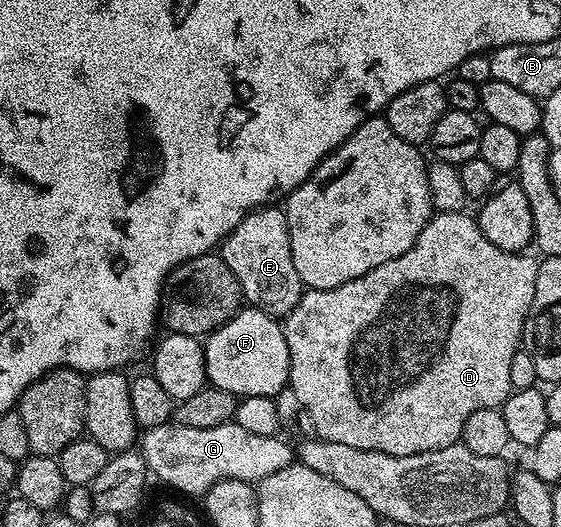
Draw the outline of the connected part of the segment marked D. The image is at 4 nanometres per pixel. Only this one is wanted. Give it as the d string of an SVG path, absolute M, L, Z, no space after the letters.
M435 212L430 222L420 231L416 243L404 255L396 259L388 259L388 263L380 263L380 267L372 267L368 275L360 275L360 279L352 279L340 287L331 289L306 289L302 297L292 307L292 311L284 318L286 342L290 352L289 392L294 392L296 400L302 404L304 412L310 416L319 438L332 443L345 443L348 447L356 447L364 451L380 451L384 455L416 455L424 451L436 451L449 445L461 442L462 428L468 415L481 409L496 409L507 401L512 392L512 355L522 345L522 328L526 322L528 311L532 307L532 295L536 295L536 275L538 261L526 257L525 252L509 253L496 243L488 243L488 239L480 231L477 220L469 217L469 212L440 213Z

